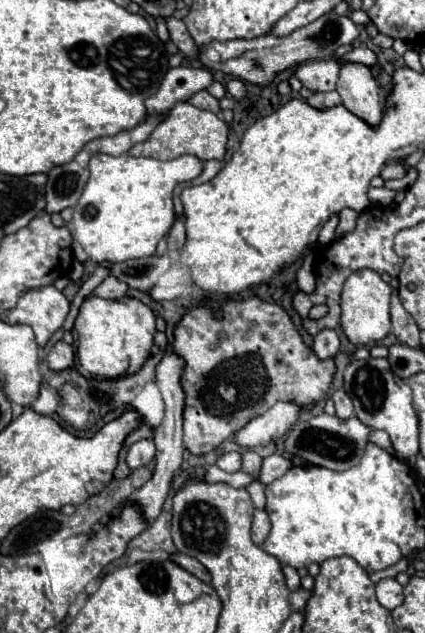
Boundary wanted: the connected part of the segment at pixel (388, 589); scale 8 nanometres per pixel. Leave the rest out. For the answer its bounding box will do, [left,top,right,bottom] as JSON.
[376,578,404,610]

